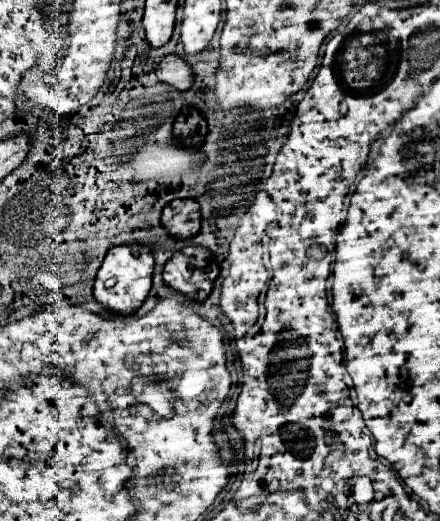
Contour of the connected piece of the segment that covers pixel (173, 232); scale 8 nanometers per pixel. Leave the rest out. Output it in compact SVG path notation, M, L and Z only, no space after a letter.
M175 199L169 205L165 205L161 215L161 225L177 241L191 239L199 233L199 227L201 227L199 225L201 213L197 211L199 211L199 205L195 199Z

